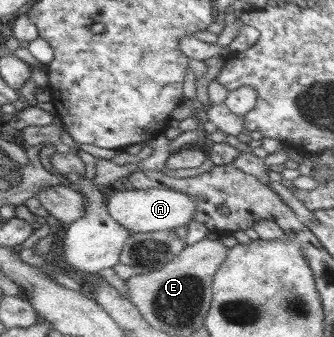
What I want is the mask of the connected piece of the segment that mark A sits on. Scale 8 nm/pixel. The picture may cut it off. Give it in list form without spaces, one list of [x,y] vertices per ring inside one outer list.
[[[116,186],[115,192],[107,200],[107,211],[112,219],[122,224],[130,235],[135,233],[150,233],[153,231],[168,231],[182,227],[192,221],[196,212],[197,201],[186,193],[179,193],[172,189],[132,189],[128,191]]]

